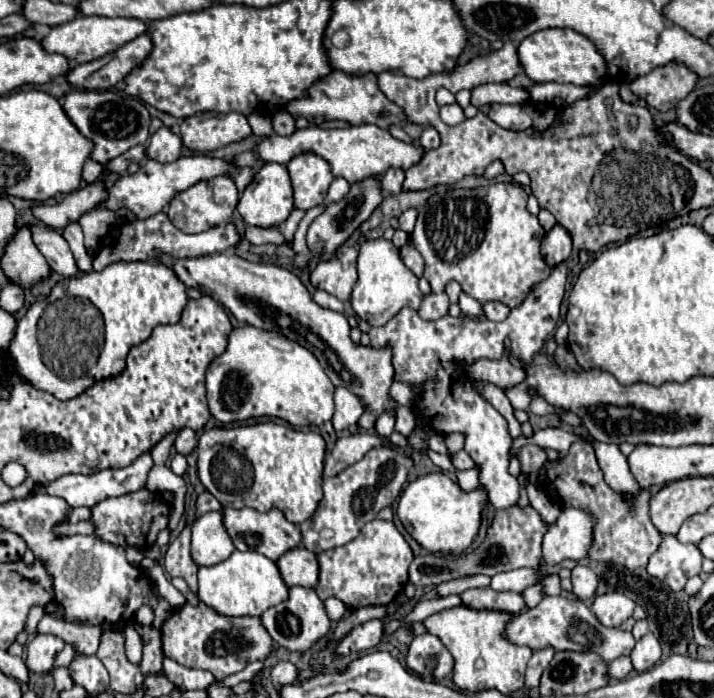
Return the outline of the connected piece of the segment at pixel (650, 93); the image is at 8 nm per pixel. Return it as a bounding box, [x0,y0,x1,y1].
[629,62,695,112]

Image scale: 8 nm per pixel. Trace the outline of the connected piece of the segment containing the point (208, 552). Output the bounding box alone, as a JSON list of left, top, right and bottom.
[191,512,235,566]

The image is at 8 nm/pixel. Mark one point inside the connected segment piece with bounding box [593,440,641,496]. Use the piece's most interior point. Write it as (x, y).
(614, 465)

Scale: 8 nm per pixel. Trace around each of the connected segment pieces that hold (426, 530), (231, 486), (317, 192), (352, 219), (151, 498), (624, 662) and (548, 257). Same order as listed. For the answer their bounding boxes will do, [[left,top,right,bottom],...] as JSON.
[[397,472,489,554],[199,422,325,524],[285,154,333,210],[307,178,383,256],[89,488,171,550],[609,656,633,680],[541,224,571,266]]

